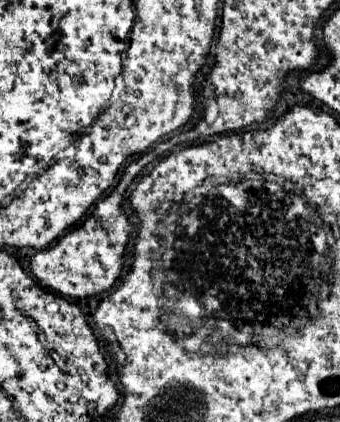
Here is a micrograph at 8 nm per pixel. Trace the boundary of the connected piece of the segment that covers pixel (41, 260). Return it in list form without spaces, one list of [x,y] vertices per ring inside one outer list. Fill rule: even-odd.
[[[150,150],[148,154],[140,156],[138,160],[130,162],[120,178],[120,184],[110,192],[108,196],[108,212],[100,214],[98,210],[94,210],[86,222],[78,228],[74,228],[72,232],[64,234],[56,246],[50,246],[46,250],[38,250],[32,258],[30,258],[30,272],[32,276],[46,288],[60,292],[64,296],[70,298],[86,298],[86,296],[96,296],[102,294],[106,290],[112,288],[112,284],[116,282],[116,278],[120,276],[120,266],[122,266],[122,254],[124,254],[124,246],[128,242],[130,236],[130,224],[126,220],[126,216],[120,210],[122,198],[126,188],[130,186],[132,178],[136,174],[142,172],[142,168],[156,160],[158,150]]]

